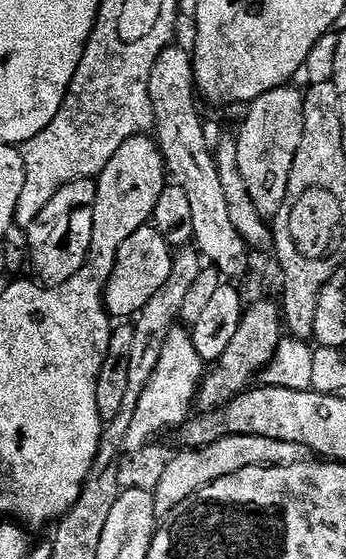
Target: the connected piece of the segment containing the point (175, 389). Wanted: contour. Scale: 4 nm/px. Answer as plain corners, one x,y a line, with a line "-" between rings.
175,325
168,333
164,347
160,350
159,364
140,394
132,425
128,427
125,450
134,452
153,444
165,431
181,428
191,418
190,403
195,402
198,385
204,378
204,360
196,353
194,336
185,326

